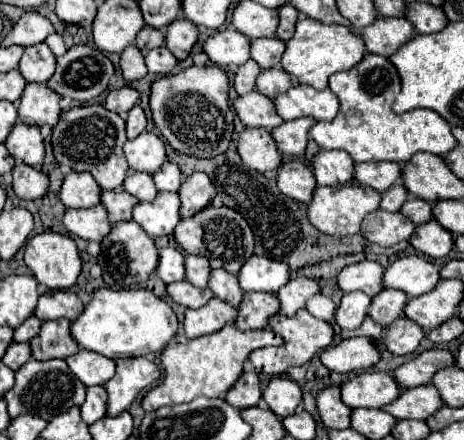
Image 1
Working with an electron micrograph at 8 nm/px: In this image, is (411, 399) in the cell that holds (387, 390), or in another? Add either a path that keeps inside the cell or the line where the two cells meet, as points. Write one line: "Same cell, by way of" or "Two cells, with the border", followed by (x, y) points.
Two cells, with the border (382, 409), (386, 404), (391, 404), (392, 402), (395, 402), (402, 395), (403, 389)

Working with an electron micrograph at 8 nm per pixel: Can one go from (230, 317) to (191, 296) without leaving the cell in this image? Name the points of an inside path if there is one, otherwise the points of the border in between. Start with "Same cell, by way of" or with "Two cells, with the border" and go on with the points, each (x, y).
Two cells, with the border (187, 309), (201, 308), (202, 306), (205, 306), (214, 297)

